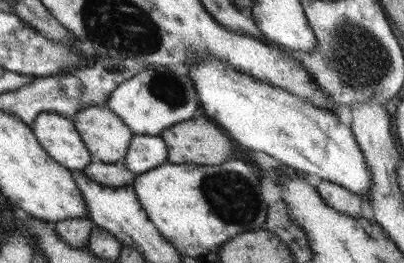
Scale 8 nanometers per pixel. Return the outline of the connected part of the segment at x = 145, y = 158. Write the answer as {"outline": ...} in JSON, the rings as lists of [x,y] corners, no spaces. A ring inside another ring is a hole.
{"outline":[[[136,135],[128,146],[125,166],[133,173],[147,173],[168,162],[168,145],[160,136]]]}

